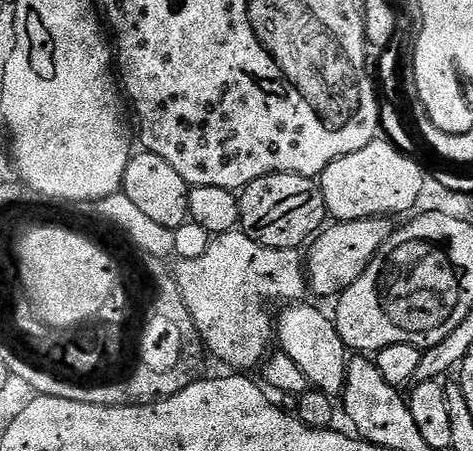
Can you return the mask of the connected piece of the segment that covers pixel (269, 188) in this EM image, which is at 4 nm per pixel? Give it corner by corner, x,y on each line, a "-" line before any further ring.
269,174
260,180
252,180
252,184
248,184
240,192
238,203
242,233
268,248
296,250
305,247
323,229
328,218
321,185
315,179
299,174

